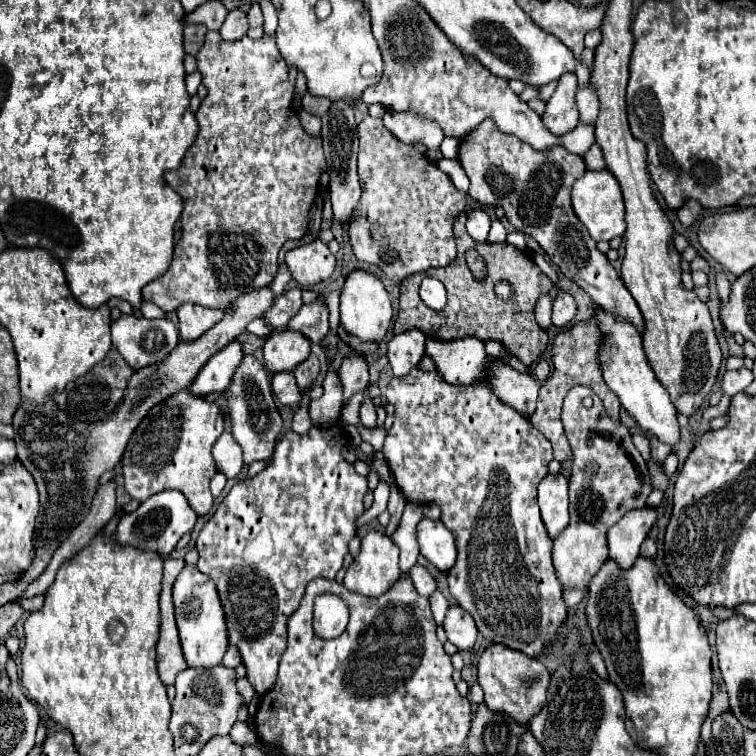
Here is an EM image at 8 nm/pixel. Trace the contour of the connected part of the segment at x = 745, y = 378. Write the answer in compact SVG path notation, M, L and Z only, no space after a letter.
M739 369L739 371L725 371L721 387L727 395L737 395L741 393L743 387L747 387L753 381L753 373L749 369Z

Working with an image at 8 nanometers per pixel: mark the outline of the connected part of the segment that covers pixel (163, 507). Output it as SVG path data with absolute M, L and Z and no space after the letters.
M161 491L153 497L149 497L147 501L143 501L137 511L127 513L121 519L115 537L117 537L117 541L121 541L121 545L133 545L139 549L151 549L161 555L169 555L177 547L179 539L193 529L195 521L197 521L197 515L189 507L183 493Z

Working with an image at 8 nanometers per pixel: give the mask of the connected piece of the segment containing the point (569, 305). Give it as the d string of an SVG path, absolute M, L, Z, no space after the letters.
M559 291L555 301L553 301L553 325L555 327L565 327L567 323L573 321L577 311L577 305L569 293Z

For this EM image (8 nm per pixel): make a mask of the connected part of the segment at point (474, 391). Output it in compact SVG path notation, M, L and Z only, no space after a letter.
M415 367L405 377L391 379L391 383L387 385L385 397L387 397L387 403L391 403L395 407L395 423L387 431L385 447L383 447L395 483L399 485L399 489L403 491L403 495L405 495L407 501L413 501L413 503L419 503L419 505L427 505L427 503L439 505L441 507L441 521L455 533L459 555L457 555L455 567L447 573L451 595L457 599L457 603L465 611L469 611L473 615L479 633L485 639L489 639L491 643L507 645L507 647L511 647L515 651L521 651L525 655L531 655L531 657L543 655L545 649L549 649L549 645L553 643L559 627L563 625L563 621L567 617L567 605L563 601L563 585L559 585L559 579L555 577L555 567L551 565L551 547L553 547L553 541L547 535L547 529L545 529L545 525L541 521L539 505L537 505L537 497L535 497L537 485L547 475L547 465L553 459L553 455L551 455L551 443L523 415L519 415L515 409L503 405L491 393L491 389L487 389L485 385L455 387L455 385L445 383L437 371L427 371L425 373L419 367Z

